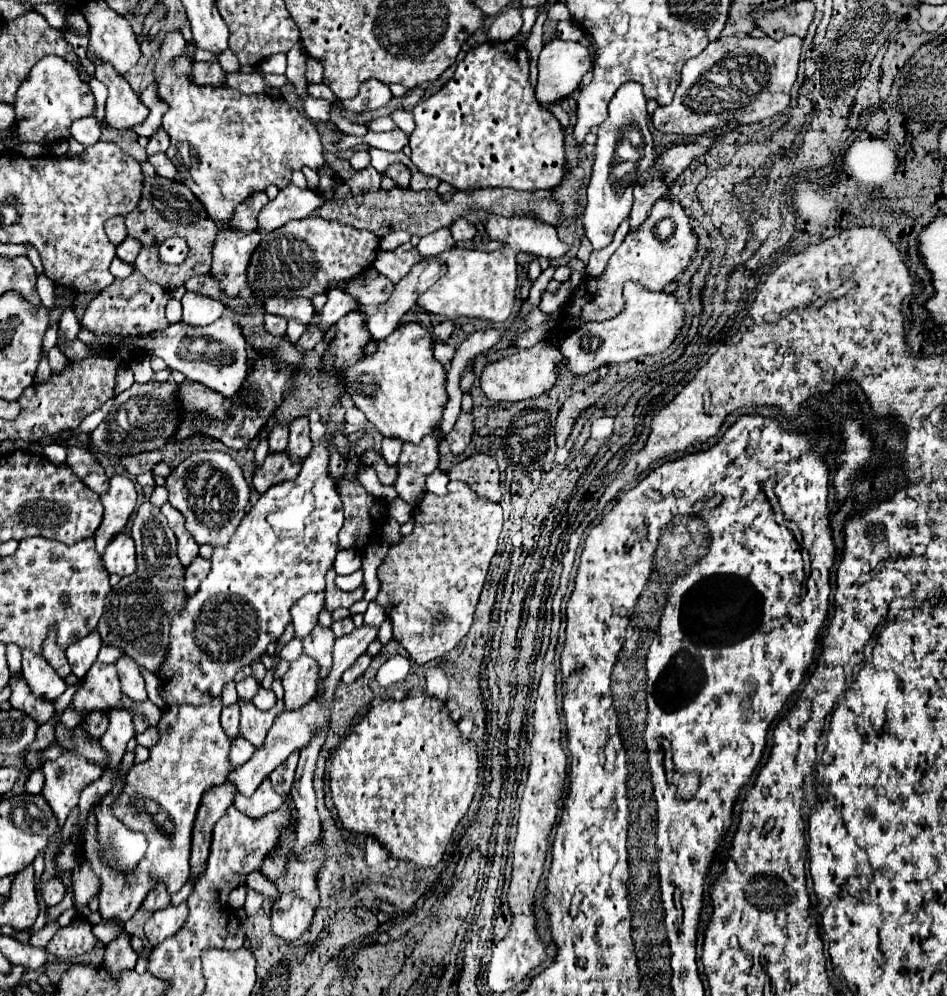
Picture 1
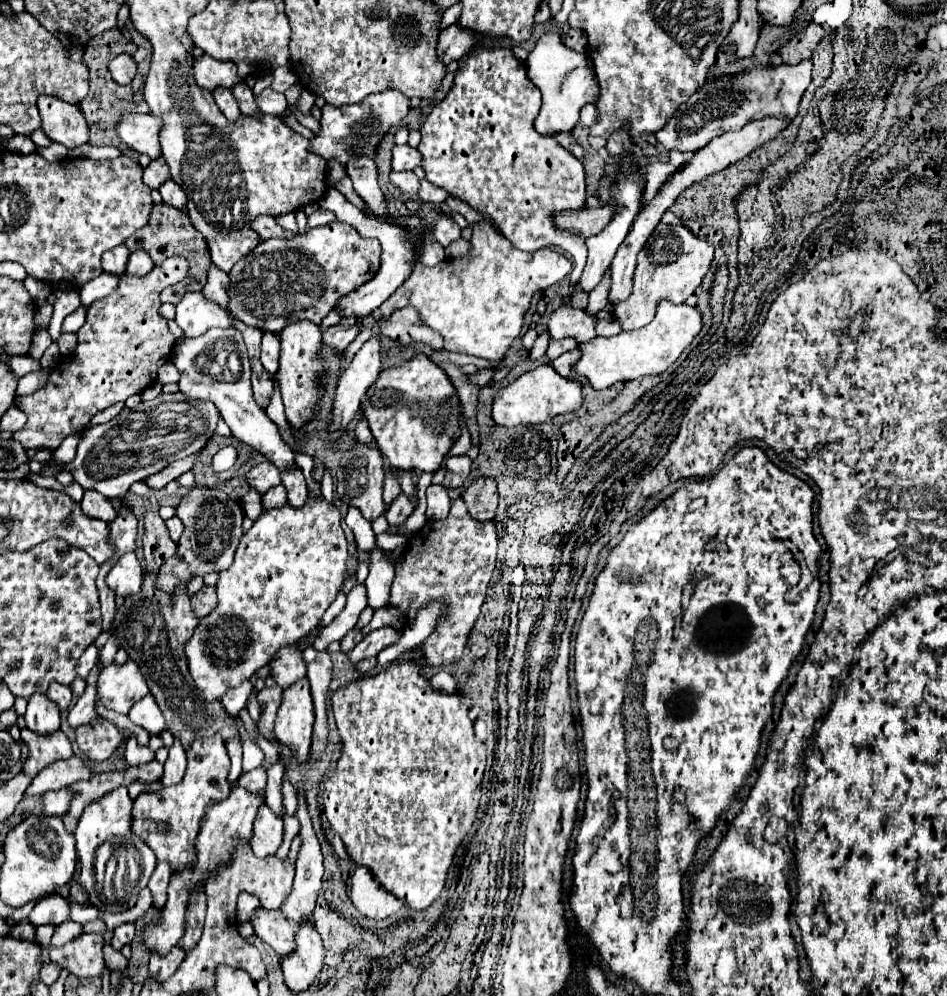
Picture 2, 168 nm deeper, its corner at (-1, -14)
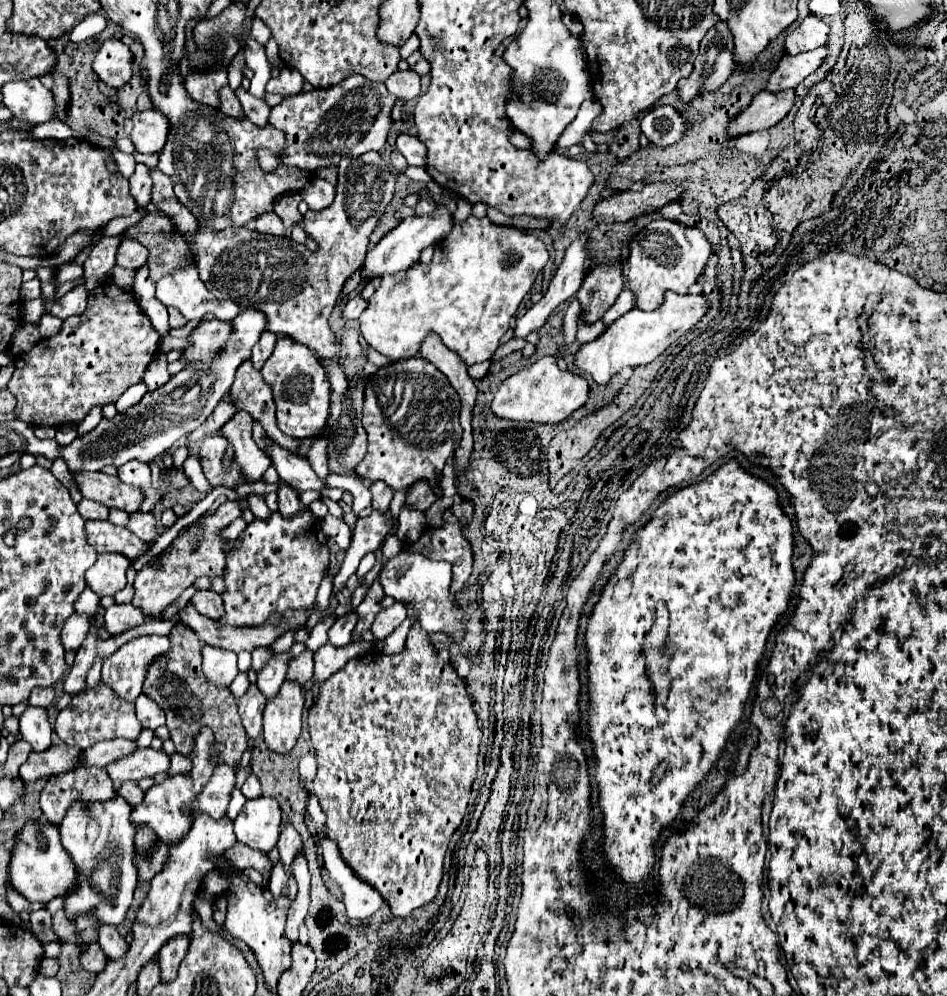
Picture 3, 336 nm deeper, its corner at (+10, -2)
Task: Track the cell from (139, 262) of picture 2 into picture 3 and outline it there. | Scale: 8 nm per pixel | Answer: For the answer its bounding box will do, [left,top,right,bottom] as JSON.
[117,238,149,270]

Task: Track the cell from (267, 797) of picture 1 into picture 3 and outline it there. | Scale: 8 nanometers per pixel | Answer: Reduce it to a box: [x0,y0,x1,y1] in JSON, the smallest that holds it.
[235,798,281,852]

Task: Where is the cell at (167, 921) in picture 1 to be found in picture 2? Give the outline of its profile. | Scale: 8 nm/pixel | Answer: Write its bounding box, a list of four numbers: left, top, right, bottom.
[150,946,184,980]

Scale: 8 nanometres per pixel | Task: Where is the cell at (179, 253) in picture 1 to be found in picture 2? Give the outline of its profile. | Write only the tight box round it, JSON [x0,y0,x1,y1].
[12,256,190,450]

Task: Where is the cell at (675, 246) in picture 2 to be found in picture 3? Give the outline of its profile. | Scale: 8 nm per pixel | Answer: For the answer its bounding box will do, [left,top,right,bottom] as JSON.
[627,220,711,310]

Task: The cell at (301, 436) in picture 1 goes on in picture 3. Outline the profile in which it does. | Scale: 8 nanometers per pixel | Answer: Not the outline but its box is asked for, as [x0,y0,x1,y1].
[277,482,307,518]

